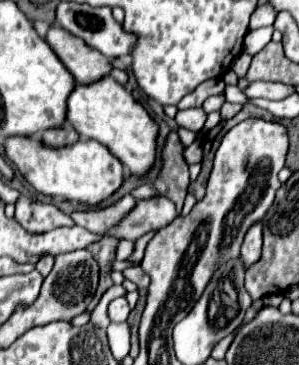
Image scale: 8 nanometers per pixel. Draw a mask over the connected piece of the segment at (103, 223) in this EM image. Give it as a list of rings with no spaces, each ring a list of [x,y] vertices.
[[[125,194],[121,200],[109,204],[107,208],[101,210],[89,210],[89,212],[71,212],[71,218],[77,226],[83,226],[91,232],[107,232],[123,212],[129,212],[135,206],[135,198]]]

